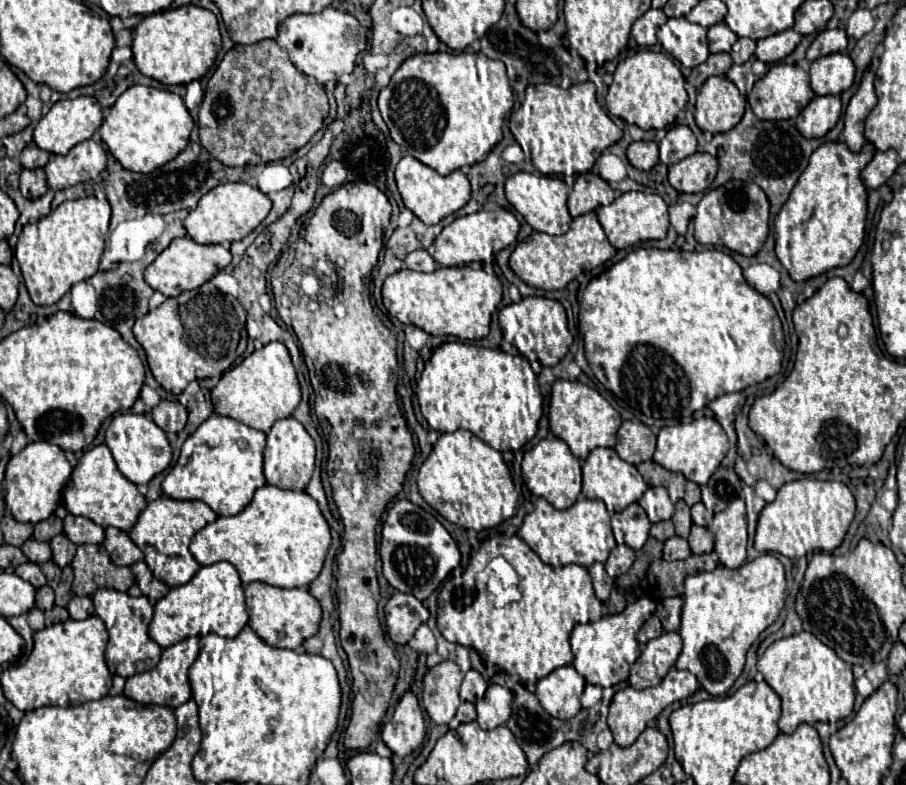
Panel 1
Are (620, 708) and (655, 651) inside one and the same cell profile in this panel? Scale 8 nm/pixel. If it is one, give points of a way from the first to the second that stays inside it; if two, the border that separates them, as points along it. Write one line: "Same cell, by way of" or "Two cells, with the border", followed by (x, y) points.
Two cells, with the border (627, 684), (632, 686), (632, 688), (636, 688), (636, 690), (645, 690), (652, 686), (658, 686), (666, 677), (666, 674), (675, 667)

